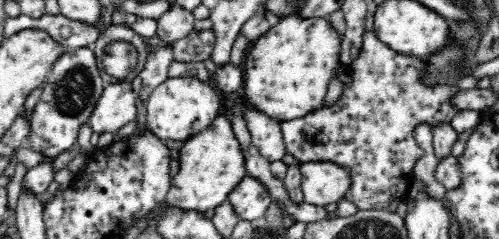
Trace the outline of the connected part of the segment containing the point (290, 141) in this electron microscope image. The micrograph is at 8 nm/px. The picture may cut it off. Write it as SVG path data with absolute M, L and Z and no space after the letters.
M372 32L363 37L362 52L352 62L350 81L344 82L342 94L330 105L312 110L306 116L287 120L280 124L284 134L284 143L288 154L292 154L300 162L331 162L340 165L350 175L350 188L344 194L344 200L353 202L360 210L384 210L395 212L400 202L405 202L413 179L414 164L424 156L424 150L414 139L414 129L418 124L429 126L439 123L450 123L459 111L450 107L448 98L456 94L456 85L438 83L427 84L421 78L426 72L426 64L418 58L409 58L388 48L384 42Z

